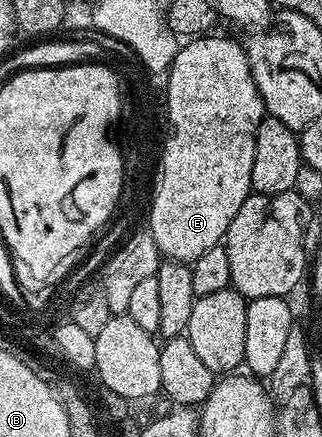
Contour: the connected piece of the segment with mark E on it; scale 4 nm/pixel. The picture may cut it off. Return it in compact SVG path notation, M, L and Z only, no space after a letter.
M194 37L192 40L186 41L178 49L175 60L171 63L167 71L169 83L165 86L165 92L163 91L163 101L168 111L167 126L169 131L171 129L173 131L167 134L163 142L163 149L159 154L159 174L161 172L161 179L158 180L157 191L153 194L153 207L151 204L147 210L147 219L149 218L147 229L151 237L155 240L162 259L171 262L192 264L195 260L199 260L199 256L203 256L203 252L207 252L207 248L215 248L216 246L222 245L231 220L235 220L235 212L239 212L239 208L243 208L243 200L249 198L253 189L253 185L251 184L251 164L255 164L255 136L257 135L257 129L259 128L261 119L266 117L265 105L255 88L255 80L251 76L251 68L245 55L245 46L242 43L237 43L233 38L213 37Z

